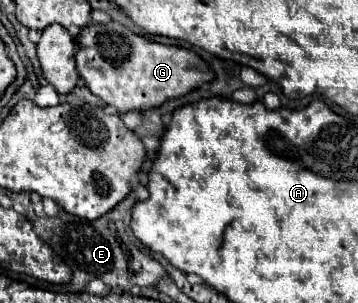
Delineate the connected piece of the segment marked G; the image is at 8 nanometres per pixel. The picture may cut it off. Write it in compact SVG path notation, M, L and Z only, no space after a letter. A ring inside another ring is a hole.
M116 21L104 23L104 25L102 23L90 23L88 27L84 27L80 31L76 63L78 63L80 77L86 81L86 87L94 95L98 95L106 105L118 109L120 113L156 109L164 101L184 97L184 95L192 93L194 89L198 89L202 83L212 83L216 79L210 65L204 59L200 59L196 53L192 53L190 49L148 41L146 37L136 35L134 31L130 31L128 27L124 27L124 25L116 23Z

